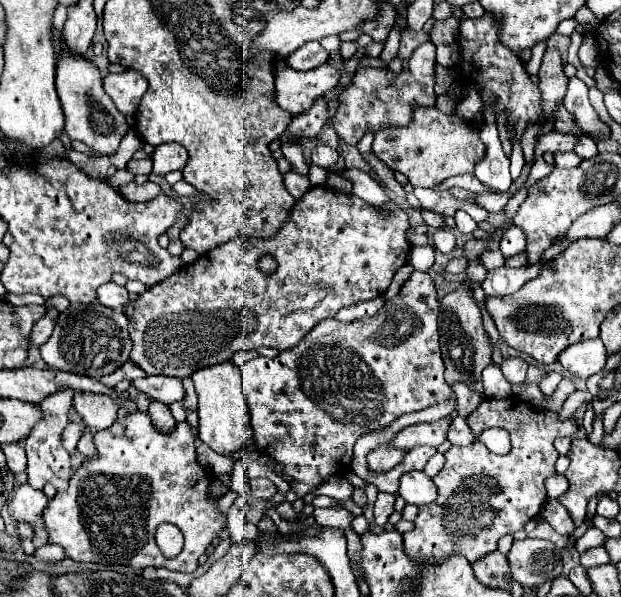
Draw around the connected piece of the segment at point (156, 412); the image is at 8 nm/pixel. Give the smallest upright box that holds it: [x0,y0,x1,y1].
[148,400,176,432]

